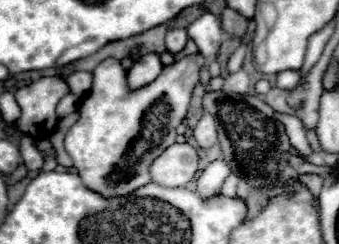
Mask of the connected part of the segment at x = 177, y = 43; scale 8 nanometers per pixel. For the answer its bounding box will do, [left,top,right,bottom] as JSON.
[166,28,188,54]

